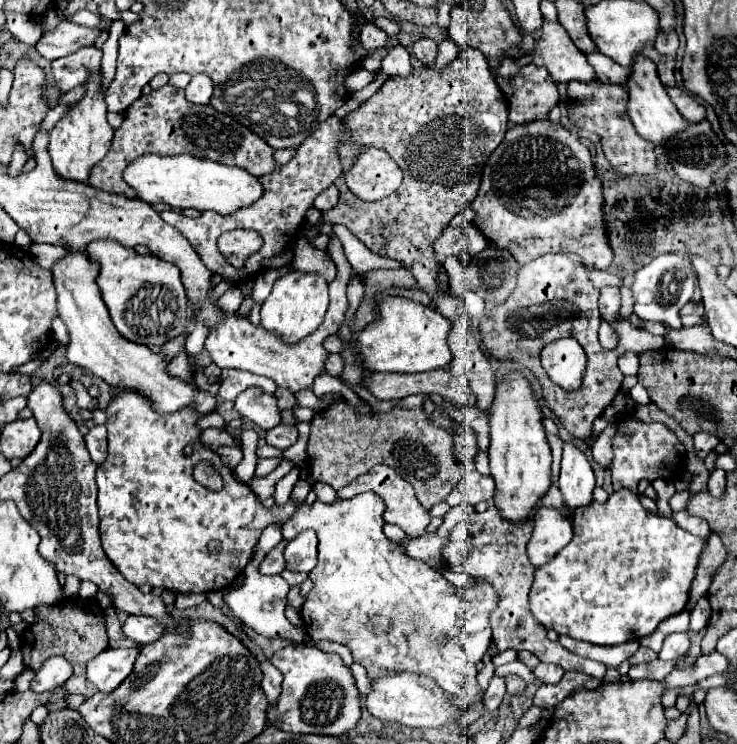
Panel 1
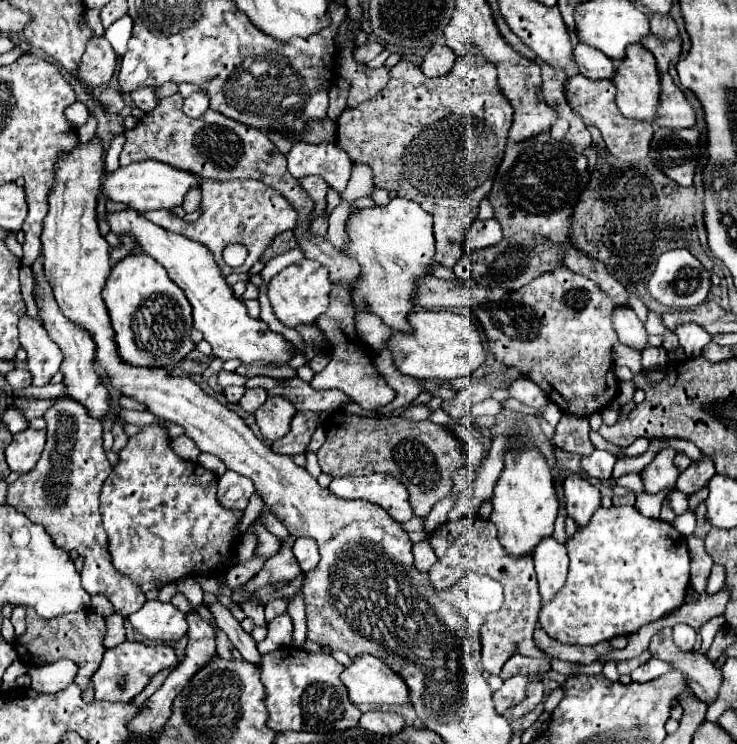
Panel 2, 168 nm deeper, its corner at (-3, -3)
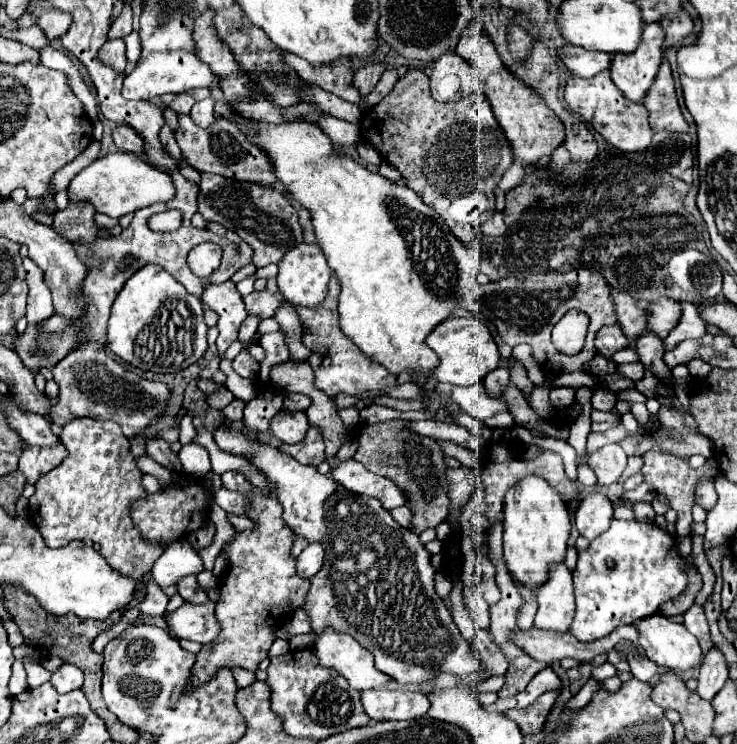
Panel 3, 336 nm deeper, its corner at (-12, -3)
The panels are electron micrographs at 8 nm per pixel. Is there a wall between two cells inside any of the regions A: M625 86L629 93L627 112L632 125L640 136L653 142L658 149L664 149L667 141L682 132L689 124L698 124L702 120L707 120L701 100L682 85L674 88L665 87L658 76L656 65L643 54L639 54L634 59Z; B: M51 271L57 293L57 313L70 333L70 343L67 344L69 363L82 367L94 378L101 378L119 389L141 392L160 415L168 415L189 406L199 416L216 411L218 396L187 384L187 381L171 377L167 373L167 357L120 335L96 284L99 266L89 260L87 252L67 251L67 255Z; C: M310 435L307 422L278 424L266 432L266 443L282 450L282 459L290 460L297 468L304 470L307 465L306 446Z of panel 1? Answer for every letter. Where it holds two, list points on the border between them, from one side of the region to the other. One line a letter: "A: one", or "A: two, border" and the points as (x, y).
A: two, border (667, 88), (666, 93), (671, 102), (689, 123)
B: one
C: two, border (295, 424), (298, 433), (297, 438), (294, 443), (282, 450)

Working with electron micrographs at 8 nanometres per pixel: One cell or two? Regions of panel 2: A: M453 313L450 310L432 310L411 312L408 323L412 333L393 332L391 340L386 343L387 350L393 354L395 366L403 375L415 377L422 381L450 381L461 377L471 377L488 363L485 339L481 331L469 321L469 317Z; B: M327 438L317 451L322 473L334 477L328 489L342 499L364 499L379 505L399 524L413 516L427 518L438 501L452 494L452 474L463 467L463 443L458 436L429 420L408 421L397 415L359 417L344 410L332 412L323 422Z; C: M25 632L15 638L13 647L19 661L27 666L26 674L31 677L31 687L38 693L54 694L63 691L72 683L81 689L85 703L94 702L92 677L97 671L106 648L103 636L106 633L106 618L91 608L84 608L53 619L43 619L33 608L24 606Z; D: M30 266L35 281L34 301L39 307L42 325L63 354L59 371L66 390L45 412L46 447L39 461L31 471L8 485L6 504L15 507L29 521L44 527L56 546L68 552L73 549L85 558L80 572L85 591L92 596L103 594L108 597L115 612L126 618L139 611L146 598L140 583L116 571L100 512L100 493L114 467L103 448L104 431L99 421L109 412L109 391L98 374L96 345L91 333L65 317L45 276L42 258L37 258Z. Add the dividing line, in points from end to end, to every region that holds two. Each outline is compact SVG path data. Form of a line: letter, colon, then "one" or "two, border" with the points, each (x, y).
A: one
B: two, border (334, 478), (378, 472), (393, 475), (405, 487), (408, 503), (414, 515)
C: two, border (28, 668), (30, 666), (40, 666), (62, 657), (68, 658), (77, 667), (74, 682)
D: two, border (61, 397), (73, 398), (91, 416), (98, 419)

